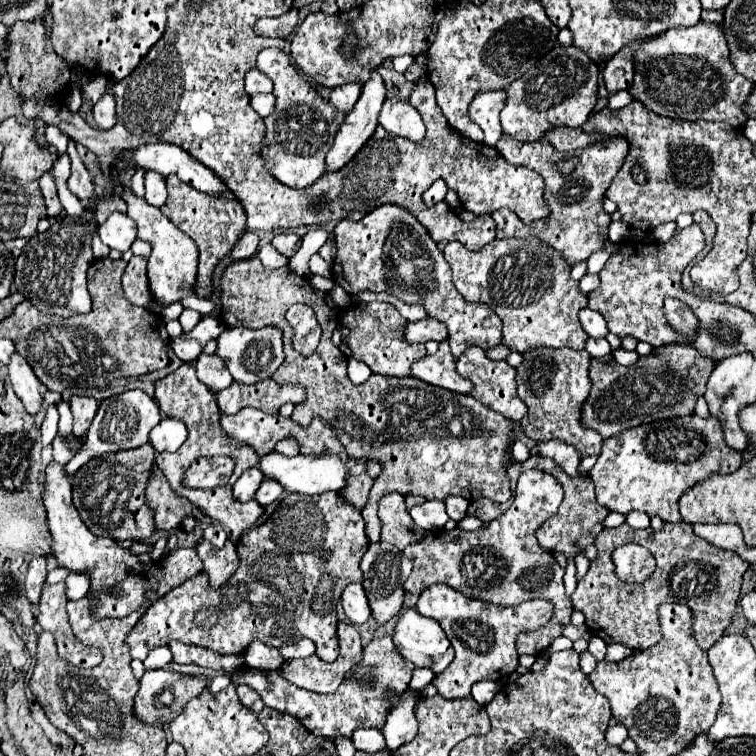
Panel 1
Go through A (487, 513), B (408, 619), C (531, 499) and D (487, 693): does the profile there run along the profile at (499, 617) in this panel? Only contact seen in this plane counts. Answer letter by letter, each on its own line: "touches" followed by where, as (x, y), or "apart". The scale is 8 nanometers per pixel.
A: apart
B: touches (444, 633)
C: touches (498, 605)
D: touches (481, 681)

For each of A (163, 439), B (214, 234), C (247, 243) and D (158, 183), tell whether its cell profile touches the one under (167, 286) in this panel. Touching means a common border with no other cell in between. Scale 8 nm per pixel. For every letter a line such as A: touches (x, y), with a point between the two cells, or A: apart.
A: apart
B: touches (191, 238)
C: apart
D: touches (151, 205)

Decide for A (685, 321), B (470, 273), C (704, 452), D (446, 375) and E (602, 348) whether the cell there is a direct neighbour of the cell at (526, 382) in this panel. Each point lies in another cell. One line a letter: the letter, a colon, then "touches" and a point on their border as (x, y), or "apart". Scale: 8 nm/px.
A: touches (586, 400)
B: touches (553, 348)
C: touches (601, 448)
D: apart
E: touches (588, 352)

